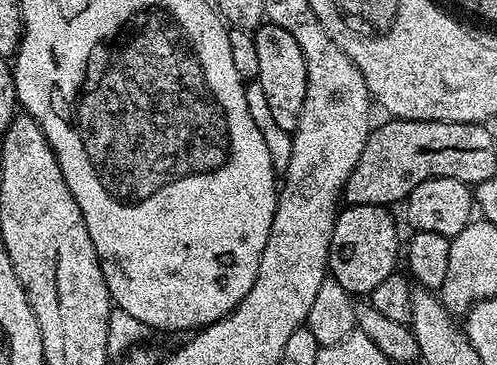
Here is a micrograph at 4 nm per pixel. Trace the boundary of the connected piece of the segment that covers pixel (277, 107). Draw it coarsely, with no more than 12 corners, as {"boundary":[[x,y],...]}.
{"boundary":[[282,26],[253,32],[256,83],[280,129],[299,126],[307,66]]}

